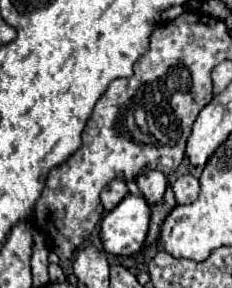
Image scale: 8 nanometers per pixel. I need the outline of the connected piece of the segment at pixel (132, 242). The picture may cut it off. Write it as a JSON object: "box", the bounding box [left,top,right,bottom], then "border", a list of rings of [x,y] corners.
{"box":[100,195,150,257],"border":[[[126,195],[112,211],[106,213],[100,227],[100,239],[106,253],[130,257],[144,245],[148,233],[150,207],[144,197]]]}

